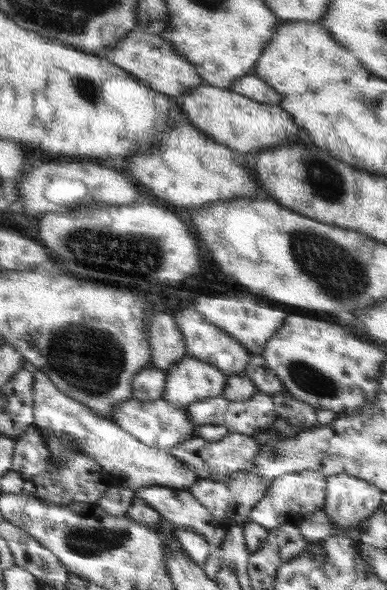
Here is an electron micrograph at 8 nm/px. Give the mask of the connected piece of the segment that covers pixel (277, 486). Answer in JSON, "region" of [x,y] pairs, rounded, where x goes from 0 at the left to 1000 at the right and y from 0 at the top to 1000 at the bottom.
{"region":[[[780,798],[744,802],[703,814],[677,847],[641,871],[641,883],[667,886],[695,898],[721,895],[739,886],[770,890],[786,875],[840,859],[845,812],[824,798]]]}

